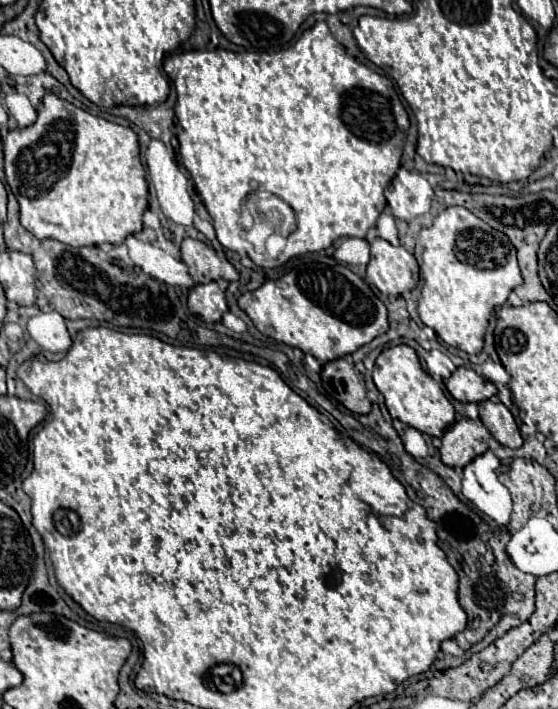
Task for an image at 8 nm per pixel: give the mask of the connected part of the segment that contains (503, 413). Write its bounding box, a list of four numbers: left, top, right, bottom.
[478,401,522,447]

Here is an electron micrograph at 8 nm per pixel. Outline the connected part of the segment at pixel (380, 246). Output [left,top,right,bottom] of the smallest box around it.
[366,239,418,295]

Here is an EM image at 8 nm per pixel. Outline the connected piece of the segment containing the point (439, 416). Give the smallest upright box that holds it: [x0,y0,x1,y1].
[374,345,456,437]

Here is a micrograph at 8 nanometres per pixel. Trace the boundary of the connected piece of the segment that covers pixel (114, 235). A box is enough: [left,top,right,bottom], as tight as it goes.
[4,93,148,247]

